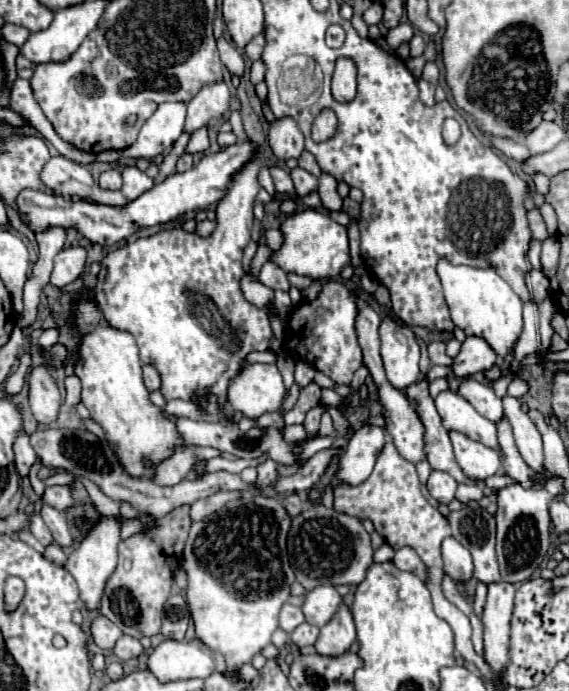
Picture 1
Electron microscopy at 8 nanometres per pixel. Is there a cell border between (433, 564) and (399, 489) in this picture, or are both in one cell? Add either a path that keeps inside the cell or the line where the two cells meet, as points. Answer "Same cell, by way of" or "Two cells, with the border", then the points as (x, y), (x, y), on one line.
Same cell, by way of (432, 552), (410, 529), (409, 505)

